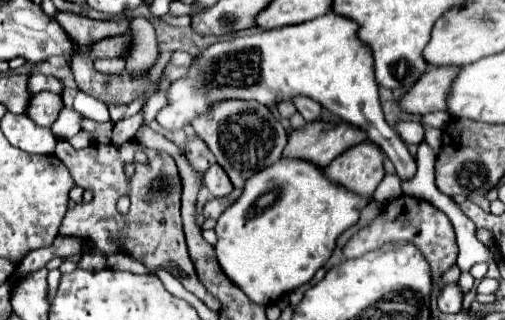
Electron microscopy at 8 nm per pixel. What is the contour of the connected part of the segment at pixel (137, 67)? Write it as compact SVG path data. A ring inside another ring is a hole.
M140 16L130 22L130 34L132 34L132 48L126 58L126 74L140 78L158 58L158 44L154 26L148 18Z

